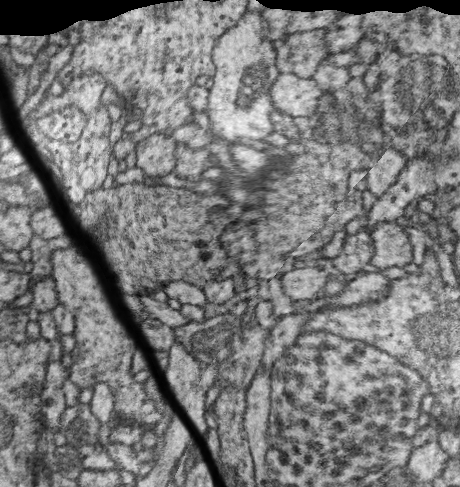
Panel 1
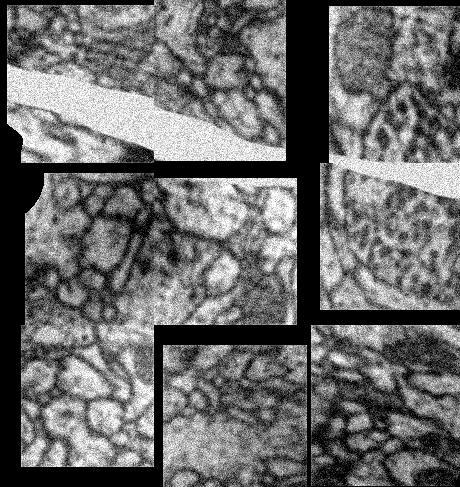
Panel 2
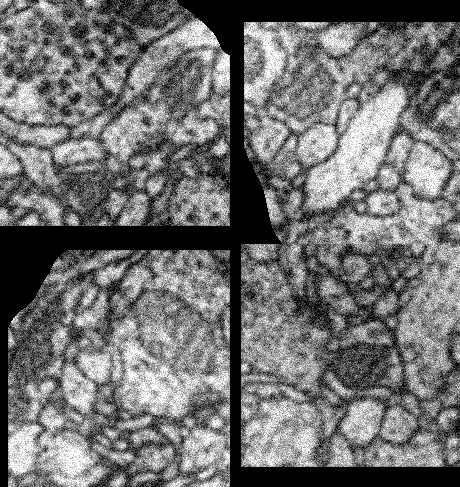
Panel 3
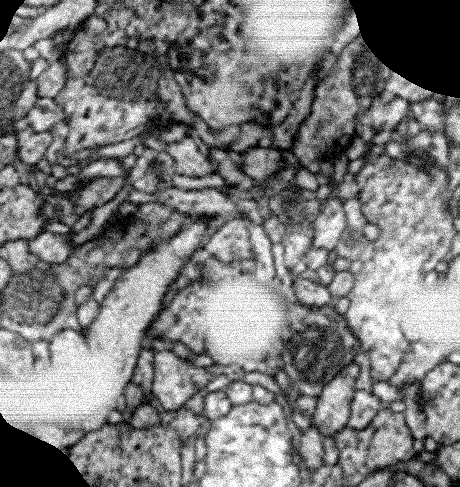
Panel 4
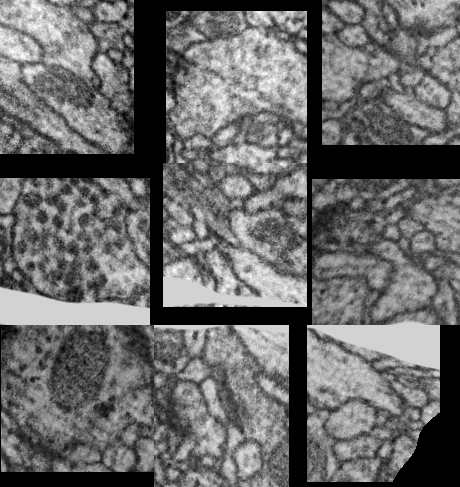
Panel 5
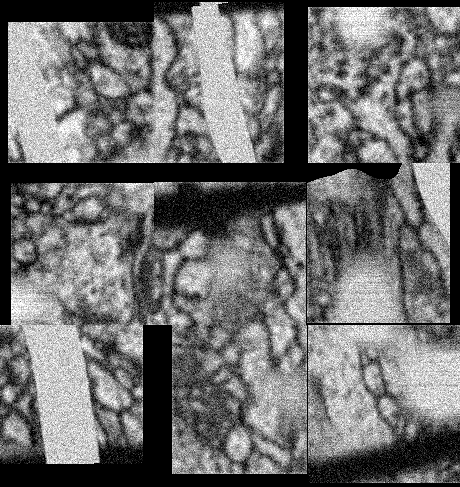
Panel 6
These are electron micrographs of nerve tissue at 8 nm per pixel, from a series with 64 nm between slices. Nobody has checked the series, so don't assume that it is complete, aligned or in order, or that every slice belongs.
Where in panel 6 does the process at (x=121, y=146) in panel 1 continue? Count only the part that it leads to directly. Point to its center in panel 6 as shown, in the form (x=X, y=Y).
(x=23, y=252)

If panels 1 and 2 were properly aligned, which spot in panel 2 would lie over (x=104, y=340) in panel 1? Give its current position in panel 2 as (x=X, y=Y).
(x=218, y=445)

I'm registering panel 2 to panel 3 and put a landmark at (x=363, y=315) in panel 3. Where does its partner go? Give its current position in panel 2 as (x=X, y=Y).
(x=188, y=388)

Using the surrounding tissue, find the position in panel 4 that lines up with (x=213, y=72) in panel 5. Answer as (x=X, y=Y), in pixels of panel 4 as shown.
(x=419, y=194)

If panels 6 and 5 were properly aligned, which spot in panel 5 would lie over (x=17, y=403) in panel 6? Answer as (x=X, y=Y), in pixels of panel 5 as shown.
(x=217, y=164)

